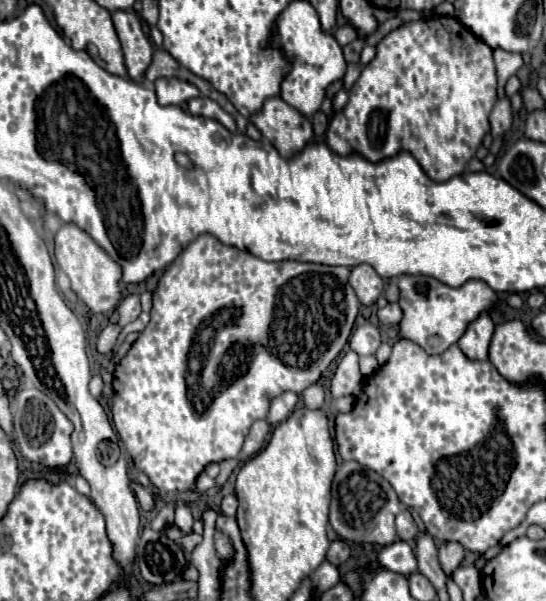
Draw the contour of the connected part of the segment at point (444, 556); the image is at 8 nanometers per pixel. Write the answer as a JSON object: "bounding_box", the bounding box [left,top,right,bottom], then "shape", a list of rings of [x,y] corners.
{"bounding_box":[439,542,465,574],"shape":[[[445,542],[439,546],[439,562],[445,570],[445,574],[451,574],[463,560],[465,548],[459,542]]]}

